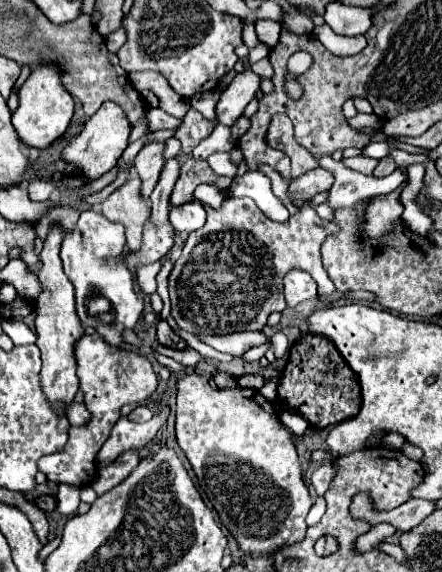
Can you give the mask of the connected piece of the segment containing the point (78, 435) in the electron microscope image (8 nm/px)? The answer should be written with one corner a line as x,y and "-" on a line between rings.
98,333
86,335
76,343
76,361
78,361
80,389
84,393
84,405
92,417
86,425
70,427
64,449
40,457
38,469
54,483
66,483
80,489
88,487
98,473
96,455
110,437
114,423
120,419
120,407
126,403
138,403
154,395
158,387
158,375
154,373
154,367
146,355
128,351
124,347
112,349
112,345
108,345
104,337
98,337

